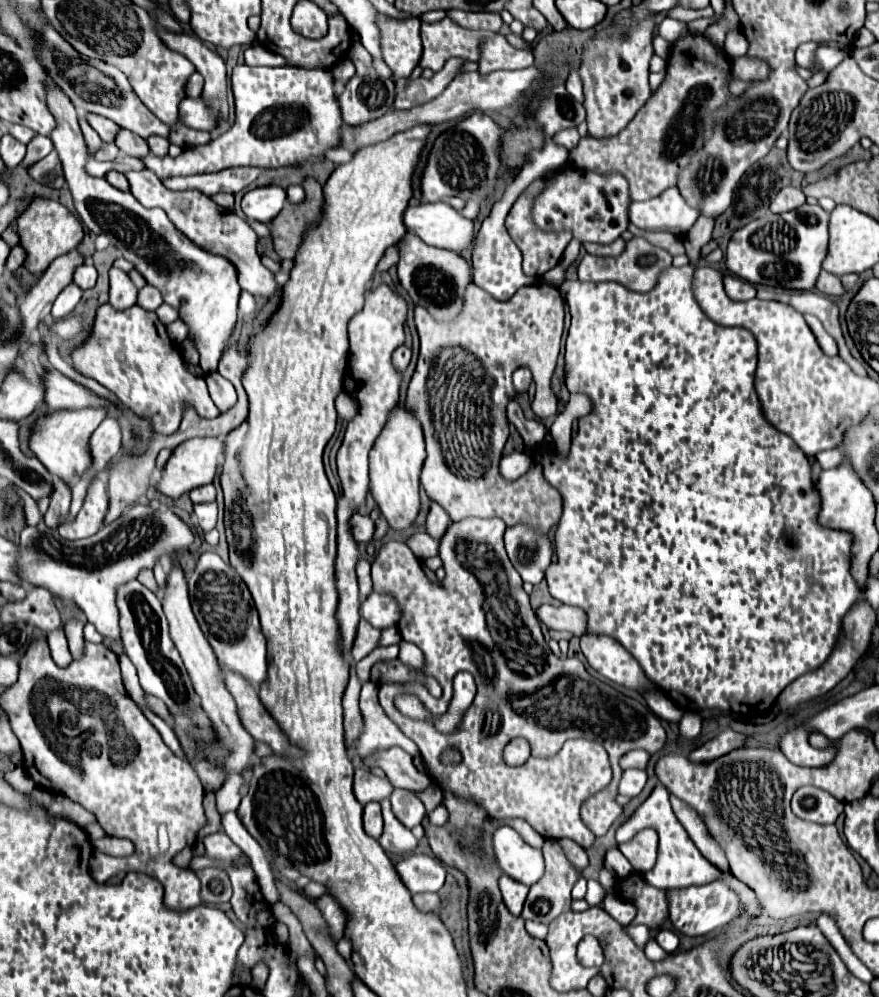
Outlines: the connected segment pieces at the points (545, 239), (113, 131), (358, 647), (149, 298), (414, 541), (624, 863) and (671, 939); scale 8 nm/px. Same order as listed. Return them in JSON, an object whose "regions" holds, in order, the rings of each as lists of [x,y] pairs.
{"regions":[[[[550,170],[546,176],[542,176],[540,180],[532,182],[532,184],[528,186],[528,192],[526,192],[524,196],[520,196],[520,198],[514,202],[514,206],[512,206],[512,210],[510,210],[508,218],[506,218],[508,234],[510,234],[510,238],[514,240],[514,244],[520,248],[520,252],[522,252],[522,256],[524,256],[524,272],[526,272],[526,276],[534,276],[534,278],[542,278],[550,268],[554,268],[554,266],[560,262],[564,248],[566,248],[568,242],[572,240],[572,236],[570,236],[568,232],[554,234],[554,232],[542,232],[542,230],[538,230],[538,228],[532,224],[532,218],[530,218],[530,202],[532,202],[532,196],[544,186],[544,180],[546,180],[552,172],[556,172],[556,170]]],[[[88,114],[86,118],[90,120],[90,126],[100,134],[100,138],[104,142],[114,142],[116,140],[116,136],[120,132],[120,126],[118,124],[114,124],[112,120],[108,120],[104,116],[98,116],[98,114]]],[[[360,620],[360,628],[358,628],[358,636],[356,636],[356,644],[352,648],[352,656],[354,656],[354,662],[362,660],[366,654],[370,654],[378,642],[380,642],[380,636],[382,632],[372,628],[368,622]]],[[[148,284],[138,292],[138,306],[142,306],[144,310],[156,310],[160,304],[164,304],[164,300],[162,300],[162,292],[158,292],[158,288]]],[[[414,534],[406,544],[412,548],[412,552],[414,552],[420,560],[430,558],[430,556],[438,556],[438,540],[432,538],[432,536]]],[[[612,848],[612,850],[606,852],[606,864],[604,866],[618,880],[622,880],[622,878],[626,878],[626,876],[630,876],[634,872],[632,864],[624,858],[624,854],[618,848]]],[[[662,930],[662,932],[658,934],[658,944],[660,944],[666,952],[676,952],[678,946],[680,946],[680,938],[678,938],[678,934],[672,932],[672,930]]]]}

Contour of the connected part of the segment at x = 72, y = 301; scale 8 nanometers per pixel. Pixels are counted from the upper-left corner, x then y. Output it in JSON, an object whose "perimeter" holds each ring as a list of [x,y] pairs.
{"perimeter":[[[68,284],[68,286],[58,294],[58,298],[54,300],[52,316],[54,316],[54,318],[64,318],[64,316],[68,316],[68,314],[76,308],[76,304],[78,304],[80,298],[82,298],[82,290],[80,290],[76,284]]]}

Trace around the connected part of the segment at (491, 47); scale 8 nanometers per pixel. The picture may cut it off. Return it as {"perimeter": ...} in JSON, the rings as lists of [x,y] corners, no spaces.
{"perimeter":[[[502,34],[488,38],[482,44],[482,60],[480,74],[488,74],[494,70],[522,70],[534,64],[534,54],[530,50],[518,50],[506,42]]]}

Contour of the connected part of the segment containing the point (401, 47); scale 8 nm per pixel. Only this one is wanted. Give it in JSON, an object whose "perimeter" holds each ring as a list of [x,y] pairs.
{"perimeter":[[[380,16],[378,26],[382,32],[382,54],[384,62],[392,68],[394,80],[408,78],[422,56],[420,42],[420,20],[394,20]]]}

